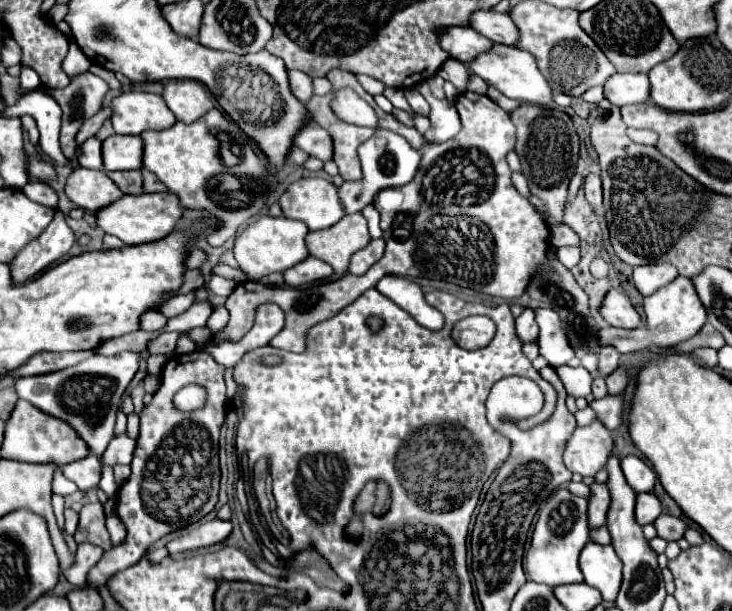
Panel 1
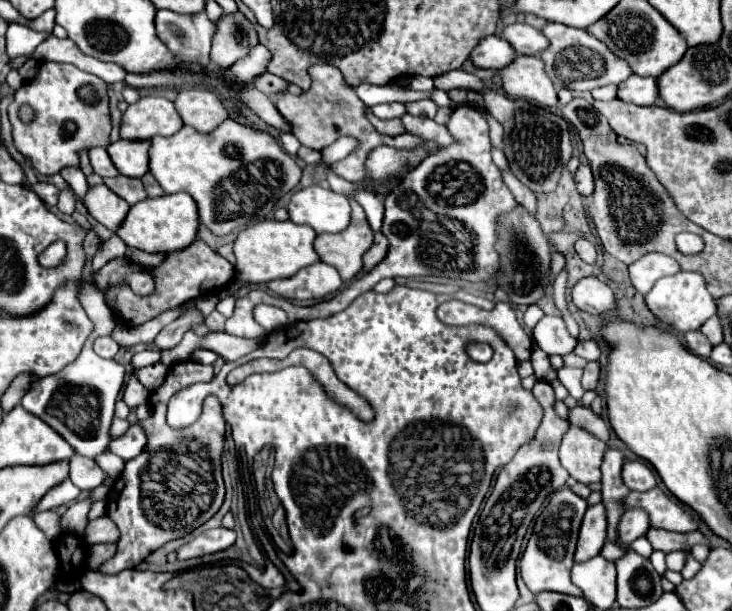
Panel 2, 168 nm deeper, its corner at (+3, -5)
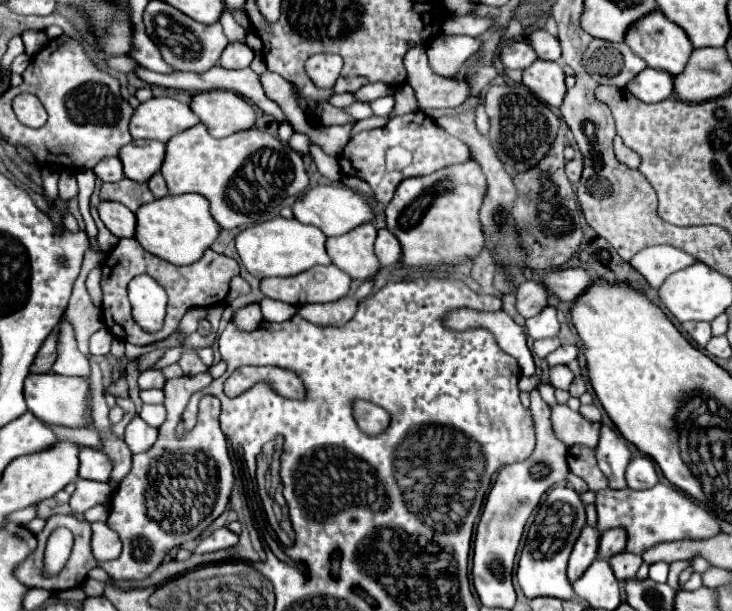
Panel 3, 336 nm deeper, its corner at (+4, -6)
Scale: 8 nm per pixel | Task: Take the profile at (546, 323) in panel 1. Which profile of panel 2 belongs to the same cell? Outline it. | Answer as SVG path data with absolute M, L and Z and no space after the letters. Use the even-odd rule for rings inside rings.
M545 315L535 327L533 327L533 339L547 355L567 355L573 351L573 345L577 341L571 337L565 321L555 315Z

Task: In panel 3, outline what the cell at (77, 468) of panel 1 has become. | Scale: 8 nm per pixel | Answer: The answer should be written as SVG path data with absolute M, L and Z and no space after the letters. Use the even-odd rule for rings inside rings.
M82 448L78 458L80 458L80 470L78 470L80 478L96 480L96 482L108 482L112 464L104 452L92 450L92 448Z

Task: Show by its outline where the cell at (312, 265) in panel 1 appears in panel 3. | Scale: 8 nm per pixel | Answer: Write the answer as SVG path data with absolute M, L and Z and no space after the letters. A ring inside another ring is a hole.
M334 264L316 266L288 278L264 278L260 290L264 296L302 306L310 302L334 302L348 294L352 278Z

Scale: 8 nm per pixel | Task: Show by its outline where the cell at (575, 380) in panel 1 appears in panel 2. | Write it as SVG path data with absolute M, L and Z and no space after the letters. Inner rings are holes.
M561 367L557 373L559 373L559 381L565 385L569 395L575 397L575 399L581 399L583 393L585 393L583 387L581 387L583 371L581 369L573 369L573 367Z

